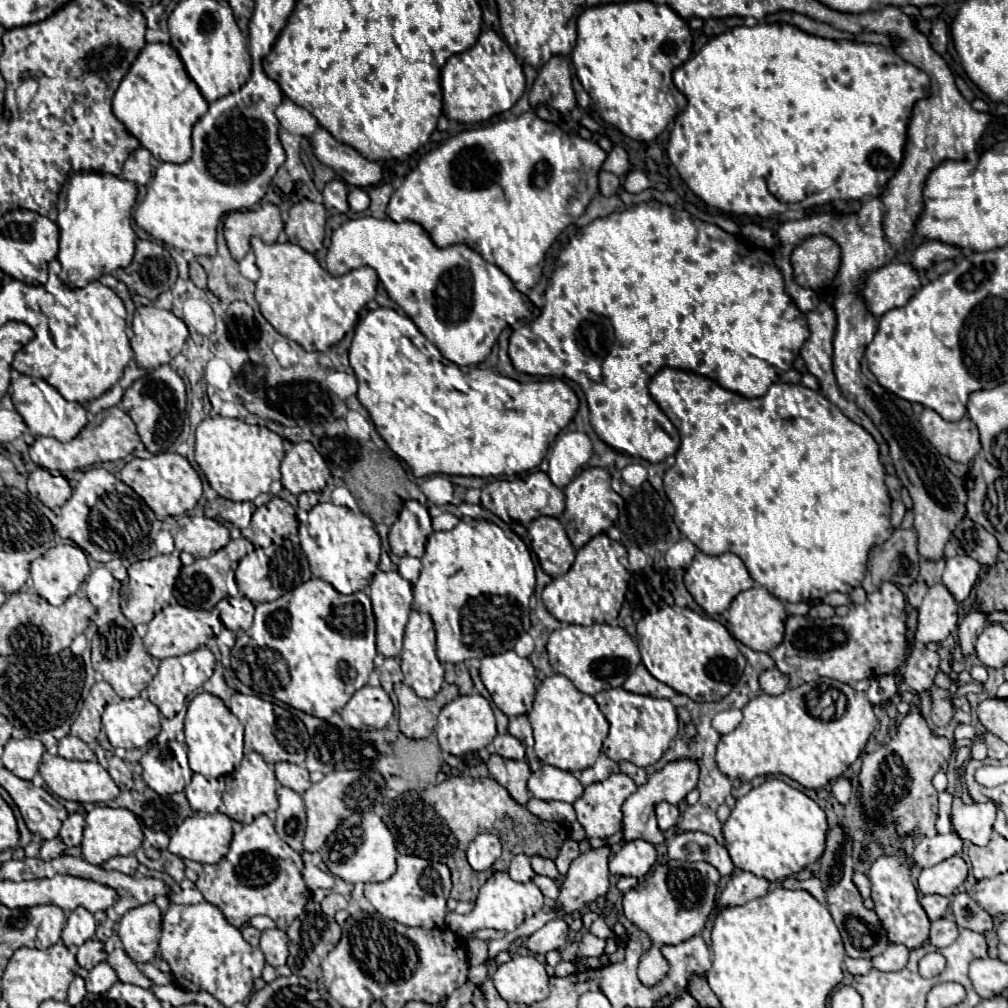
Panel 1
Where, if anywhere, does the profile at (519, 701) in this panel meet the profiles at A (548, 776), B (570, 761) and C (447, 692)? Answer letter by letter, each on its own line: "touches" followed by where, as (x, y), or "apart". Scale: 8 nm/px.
A: apart
B: touches (534, 698)
C: apart

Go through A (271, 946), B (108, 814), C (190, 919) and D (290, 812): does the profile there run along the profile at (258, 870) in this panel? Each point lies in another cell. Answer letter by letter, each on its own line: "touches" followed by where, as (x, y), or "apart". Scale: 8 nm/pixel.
A: touches (280, 928)
B: apart
C: touches (223, 915)
D: touches (285, 840)

